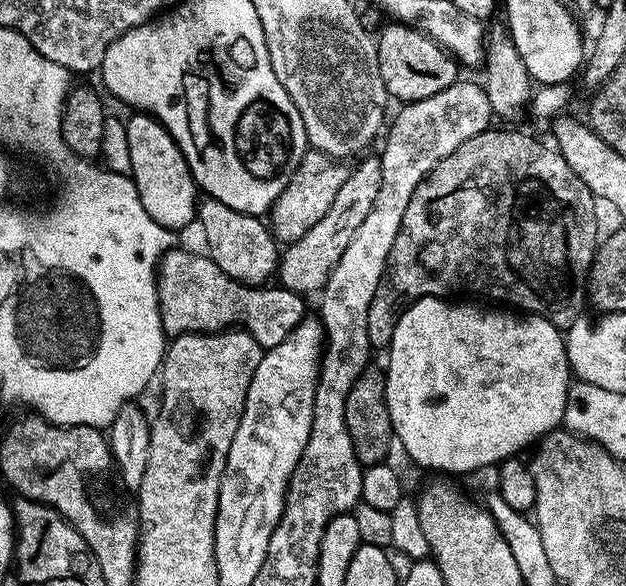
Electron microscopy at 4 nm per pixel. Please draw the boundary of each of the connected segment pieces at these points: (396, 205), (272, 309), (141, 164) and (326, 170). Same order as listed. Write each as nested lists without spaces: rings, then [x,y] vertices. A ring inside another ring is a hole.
[[[457,79],[455,84],[446,86],[446,90],[438,90],[438,94],[430,98],[414,100],[401,107],[404,109],[397,114],[396,121],[388,132],[384,152],[379,153],[382,186],[378,186],[378,198],[374,198],[374,206],[370,206],[366,222],[358,226],[354,238],[350,238],[350,246],[346,246],[342,258],[338,258],[337,273],[383,274],[414,190],[430,174],[430,170],[434,170],[434,166],[442,162],[442,158],[454,154],[454,150],[458,150],[458,146],[462,146],[470,138],[489,131],[491,124],[488,123],[494,120],[494,113],[488,96],[479,83],[471,84],[464,79]]]
[[[180,246],[160,257],[156,289],[162,326],[172,338],[191,332],[223,332],[237,328],[250,333],[261,348],[267,350],[286,342],[290,332],[306,317],[305,297],[301,293],[279,286],[241,284],[225,274],[211,256],[183,252]]]
[[[132,114],[124,125],[130,145],[131,178],[138,186],[138,196],[146,212],[158,226],[179,230],[198,216],[198,189],[182,150],[160,121],[151,114]]]
[[[309,150],[304,153],[304,161],[298,166],[298,170],[290,178],[286,190],[272,203],[270,213],[270,231],[277,241],[291,242],[302,238],[330,205],[338,190],[342,190],[342,182],[346,182],[349,169],[343,168],[339,159],[327,156],[324,152]],[[272,219],[272,220],[271,220]]]

